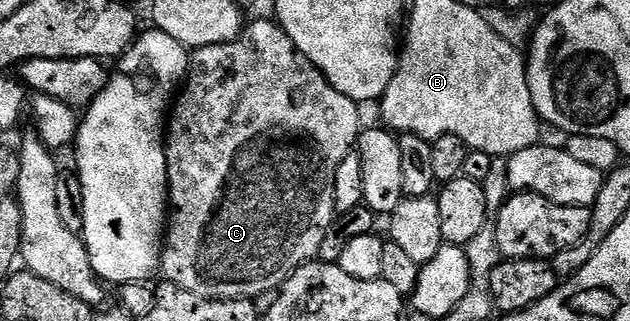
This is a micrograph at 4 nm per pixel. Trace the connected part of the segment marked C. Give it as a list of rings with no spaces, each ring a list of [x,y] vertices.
[[[266,19],[247,22],[242,34],[232,42],[197,48],[190,60],[189,72],[173,100],[164,132],[168,222],[162,244],[161,278],[205,299],[257,300],[258,295],[277,292],[288,281],[288,277],[296,273],[296,269],[317,260],[320,245],[324,245],[324,237],[336,218],[336,169],[340,161],[344,161],[344,157],[355,150],[364,127],[362,115],[358,111],[361,111],[359,104],[344,97],[344,93],[332,89],[330,82],[318,72],[312,61],[308,61],[308,57],[304,57],[304,53],[300,53],[300,49],[296,49],[292,37],[288,37],[288,33],[277,22],[269,23]]]

